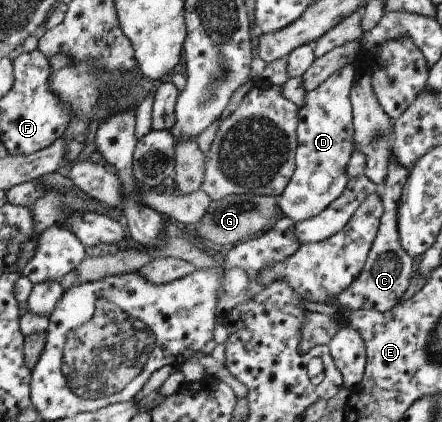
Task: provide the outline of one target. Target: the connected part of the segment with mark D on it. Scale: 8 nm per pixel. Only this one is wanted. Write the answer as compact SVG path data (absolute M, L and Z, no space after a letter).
M350 64L342 67L335 75L306 95L305 105L300 108L296 170L279 198L279 207L285 216L295 222L317 217L335 203L349 185L349 161L355 151L353 139L353 107L349 91L353 89L355 69Z

